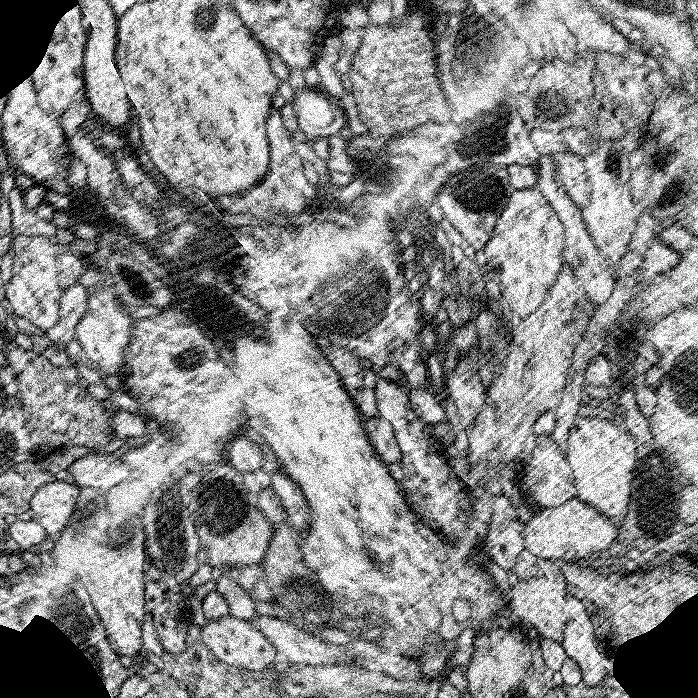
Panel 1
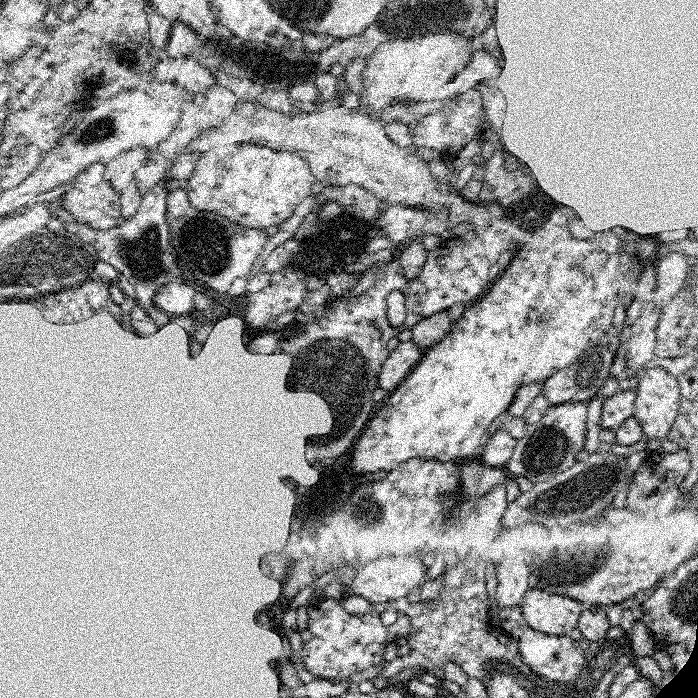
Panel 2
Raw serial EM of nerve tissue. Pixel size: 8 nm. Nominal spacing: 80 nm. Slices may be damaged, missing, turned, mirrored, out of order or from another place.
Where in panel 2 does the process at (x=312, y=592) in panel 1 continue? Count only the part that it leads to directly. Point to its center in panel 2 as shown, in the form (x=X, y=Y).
(x=582, y=381)

